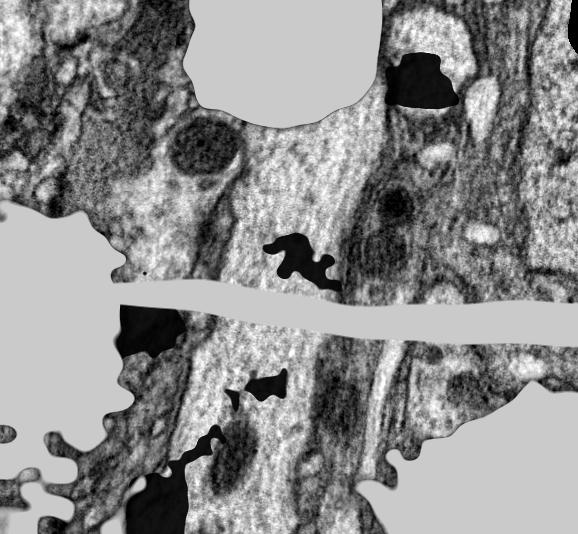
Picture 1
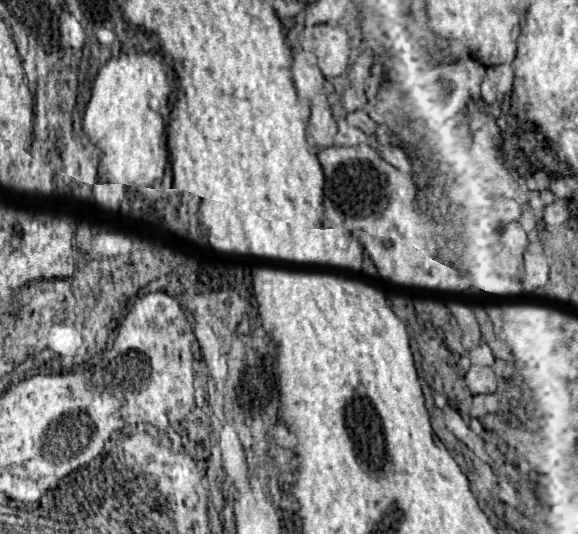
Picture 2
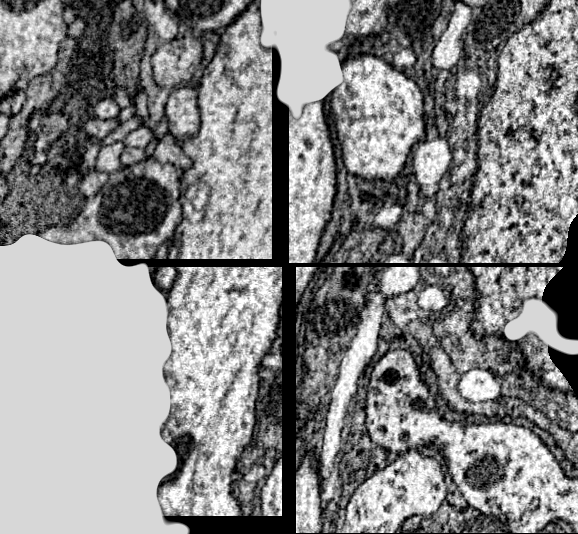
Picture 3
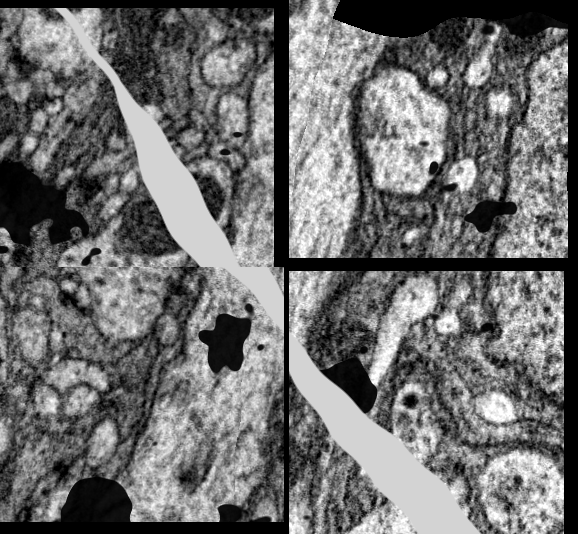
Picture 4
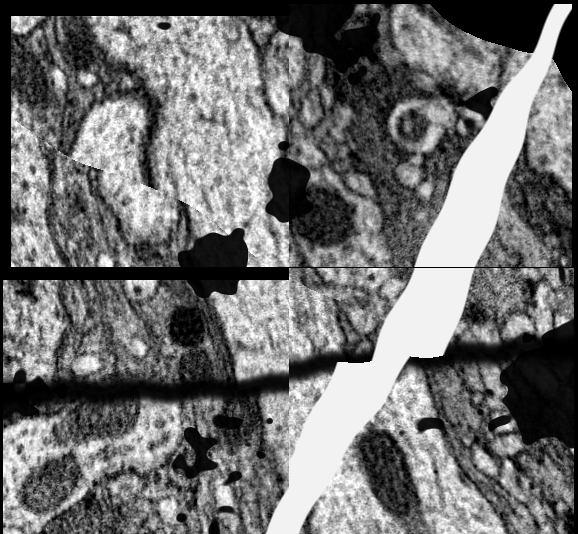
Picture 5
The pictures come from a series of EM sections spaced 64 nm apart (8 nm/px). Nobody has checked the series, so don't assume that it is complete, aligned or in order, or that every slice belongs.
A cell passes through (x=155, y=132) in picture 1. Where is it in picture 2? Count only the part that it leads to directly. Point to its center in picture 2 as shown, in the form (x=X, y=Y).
(x=395, y=156)

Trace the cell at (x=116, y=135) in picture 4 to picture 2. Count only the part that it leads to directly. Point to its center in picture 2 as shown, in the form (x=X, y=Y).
(x=384, y=107)

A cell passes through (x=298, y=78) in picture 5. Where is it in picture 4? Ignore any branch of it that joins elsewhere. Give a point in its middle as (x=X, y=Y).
(x=226, y=65)

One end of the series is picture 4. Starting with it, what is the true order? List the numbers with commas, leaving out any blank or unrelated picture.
4, 3, 1, 2, 5

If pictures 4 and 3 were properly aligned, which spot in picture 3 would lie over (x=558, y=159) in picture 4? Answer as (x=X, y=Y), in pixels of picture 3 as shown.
(x=527, y=141)

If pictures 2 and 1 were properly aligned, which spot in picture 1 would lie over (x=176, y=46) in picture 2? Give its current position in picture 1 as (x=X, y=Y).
(x=387, y=5)

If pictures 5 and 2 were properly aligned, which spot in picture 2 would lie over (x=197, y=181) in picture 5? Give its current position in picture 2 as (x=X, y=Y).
(x=218, y=157)

